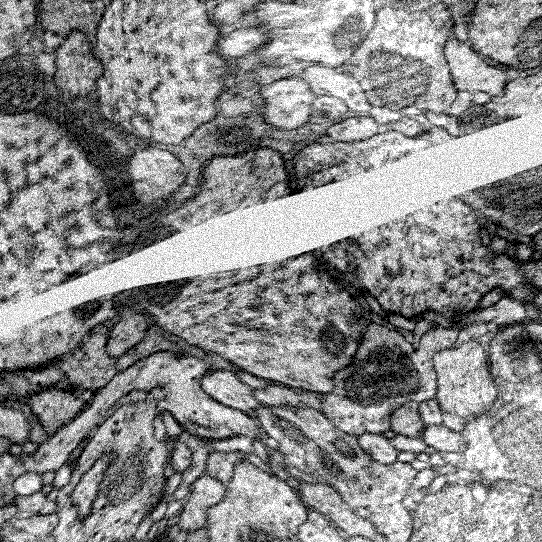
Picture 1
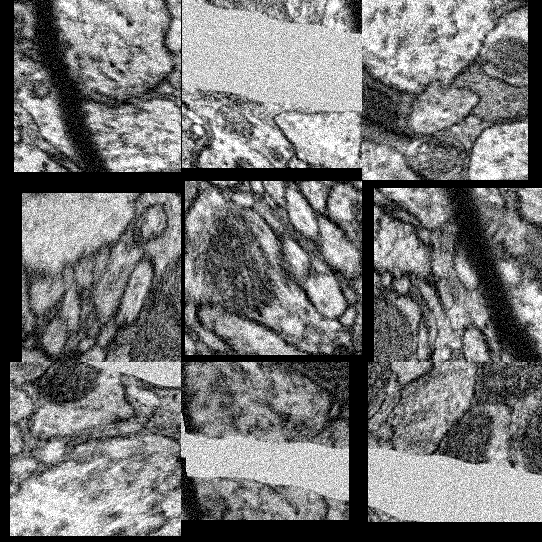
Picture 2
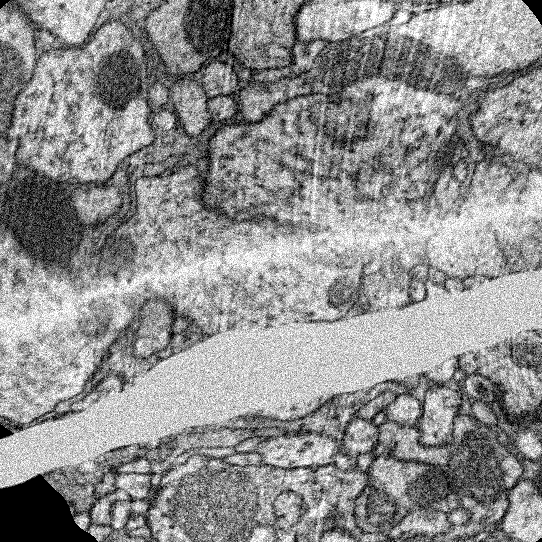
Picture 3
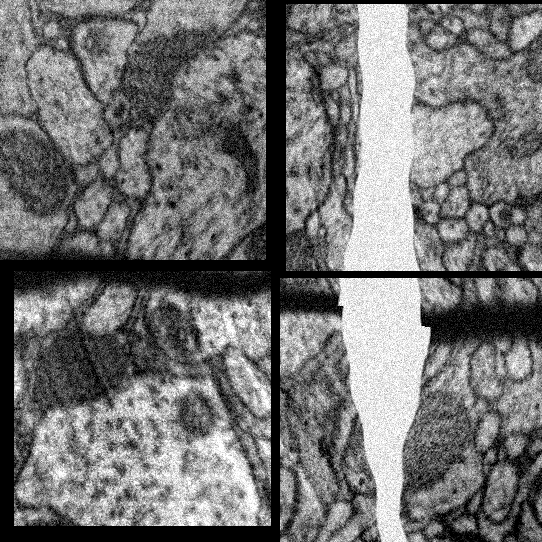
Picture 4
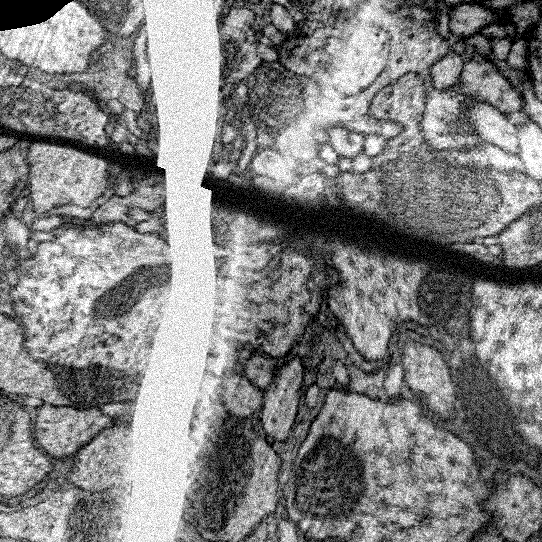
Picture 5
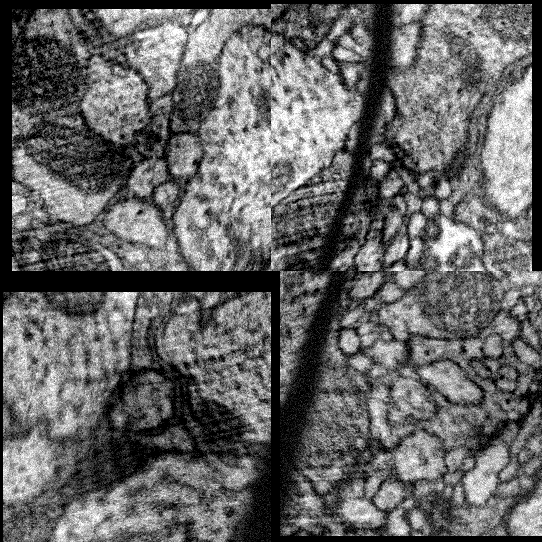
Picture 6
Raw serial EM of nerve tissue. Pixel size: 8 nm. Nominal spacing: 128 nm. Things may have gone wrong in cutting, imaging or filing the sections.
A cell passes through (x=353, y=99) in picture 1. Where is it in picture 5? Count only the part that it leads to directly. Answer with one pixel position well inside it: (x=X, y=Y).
(x=238, y=396)

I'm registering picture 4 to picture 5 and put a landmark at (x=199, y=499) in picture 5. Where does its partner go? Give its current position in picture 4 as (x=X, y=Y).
(x=14, y=139)

